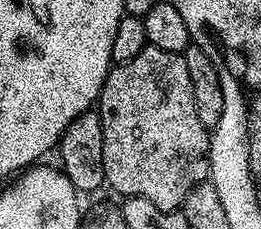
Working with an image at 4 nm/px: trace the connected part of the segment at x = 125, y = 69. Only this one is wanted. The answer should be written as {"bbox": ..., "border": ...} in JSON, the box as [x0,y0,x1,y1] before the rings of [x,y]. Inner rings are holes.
{"bbox":[98,44,210,211],"border":[[[148,44],[138,55],[134,55],[134,59],[130,59],[121,65],[113,64],[100,92],[98,112],[102,119],[104,180],[107,188],[109,190],[112,188],[114,192],[120,193],[121,198],[141,197],[142,199],[150,199],[150,203],[154,203],[154,207],[162,207],[162,211],[180,209],[188,194],[199,184],[209,180],[208,146],[210,144],[210,131],[206,127],[202,127],[202,119],[198,119],[198,110],[194,108],[194,87],[190,83],[190,71],[186,71],[186,59],[181,54],[162,51],[158,47]]]}

